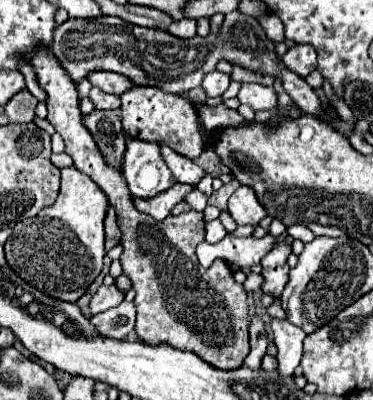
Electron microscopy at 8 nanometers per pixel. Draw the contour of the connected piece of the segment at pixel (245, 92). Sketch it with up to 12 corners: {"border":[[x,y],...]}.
{"border":[[242,84],[236,98],[254,110],[276,106],[276,92]]}

